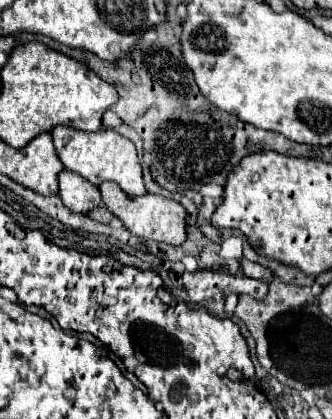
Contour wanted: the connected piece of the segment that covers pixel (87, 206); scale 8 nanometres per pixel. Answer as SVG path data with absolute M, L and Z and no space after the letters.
M63 169L59 175L59 197L63 199L65 207L75 213L89 213L101 203L99 187L91 185L69 169Z

